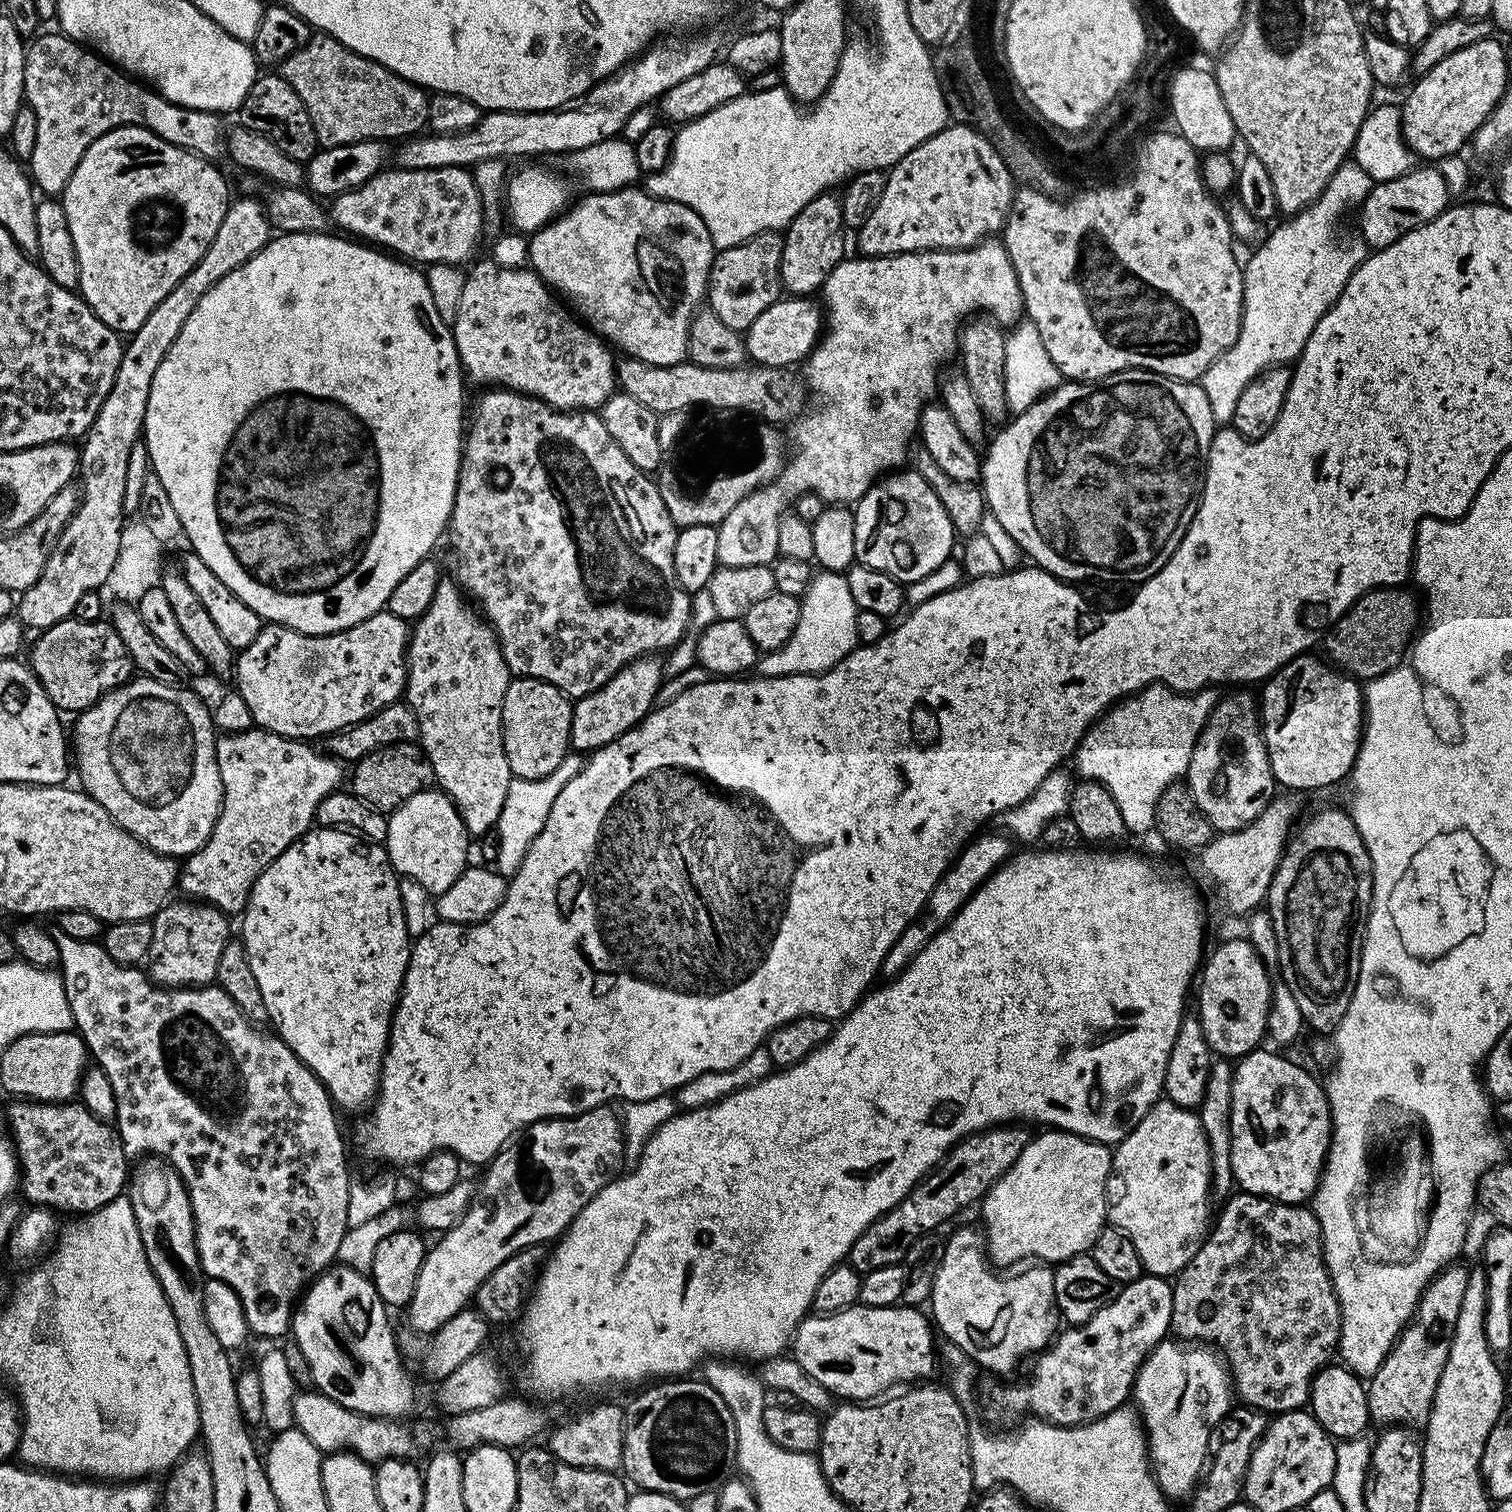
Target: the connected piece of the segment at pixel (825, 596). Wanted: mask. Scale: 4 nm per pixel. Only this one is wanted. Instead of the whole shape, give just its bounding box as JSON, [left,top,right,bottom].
[759,571,859,676]

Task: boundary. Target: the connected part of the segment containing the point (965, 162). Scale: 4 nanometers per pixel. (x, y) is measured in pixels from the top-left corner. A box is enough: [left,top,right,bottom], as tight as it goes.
[855,123,1012,258]

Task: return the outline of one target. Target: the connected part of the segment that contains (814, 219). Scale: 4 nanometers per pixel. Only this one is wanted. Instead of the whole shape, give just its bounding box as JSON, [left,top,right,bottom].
[780,191,845,298]

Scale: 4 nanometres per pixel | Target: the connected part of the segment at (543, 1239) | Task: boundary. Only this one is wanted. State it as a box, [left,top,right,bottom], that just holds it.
[406,1106,625,1334]

